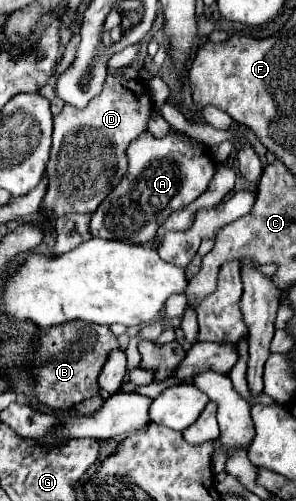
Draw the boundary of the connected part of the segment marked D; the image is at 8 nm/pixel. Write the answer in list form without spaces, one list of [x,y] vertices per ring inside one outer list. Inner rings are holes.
[[[110,73],[104,83],[104,91],[96,95],[84,109],[64,107],[60,115],[54,117],[54,133],[52,133],[52,151],[46,167],[48,191],[42,199],[40,211],[48,221],[56,221],[62,215],[70,213],[94,213],[96,207],[104,201],[110,189],[118,185],[120,177],[126,173],[126,149],[140,133],[148,129],[148,121],[152,117],[152,99],[144,83],[136,79],[128,79],[120,73]]]

